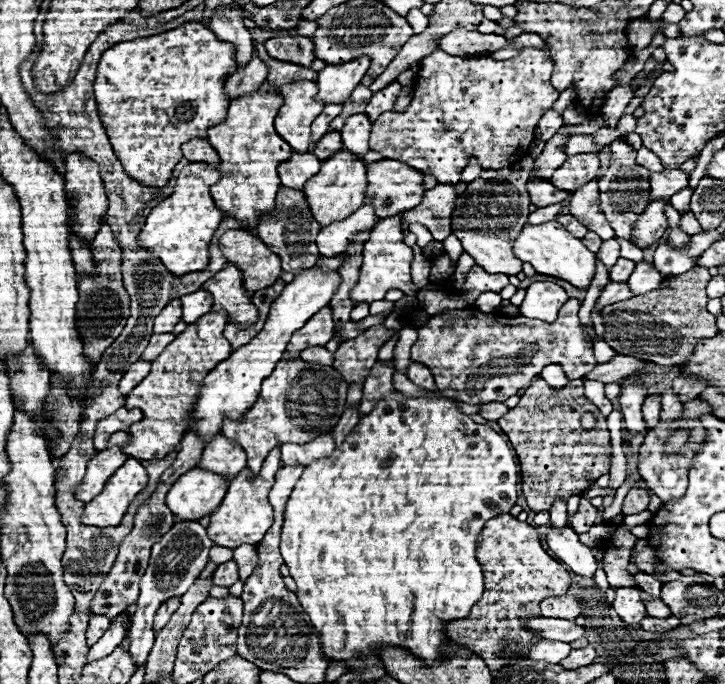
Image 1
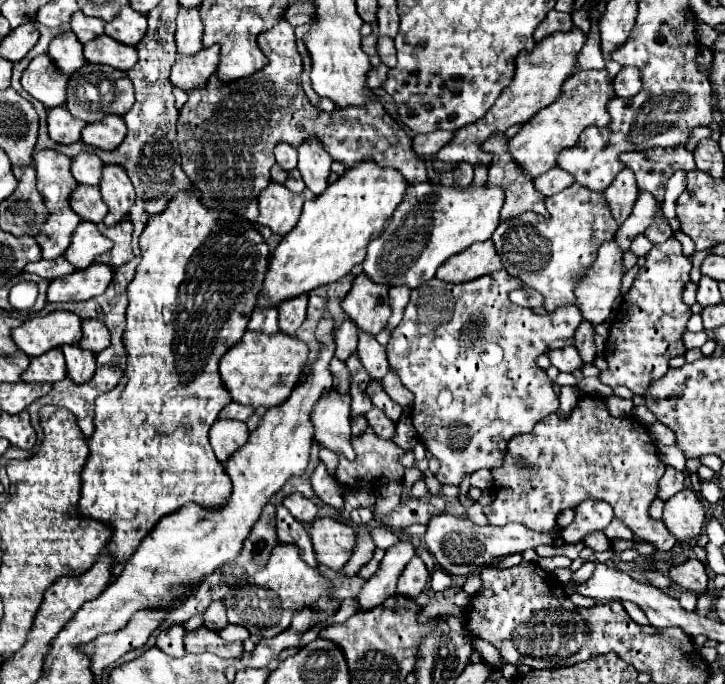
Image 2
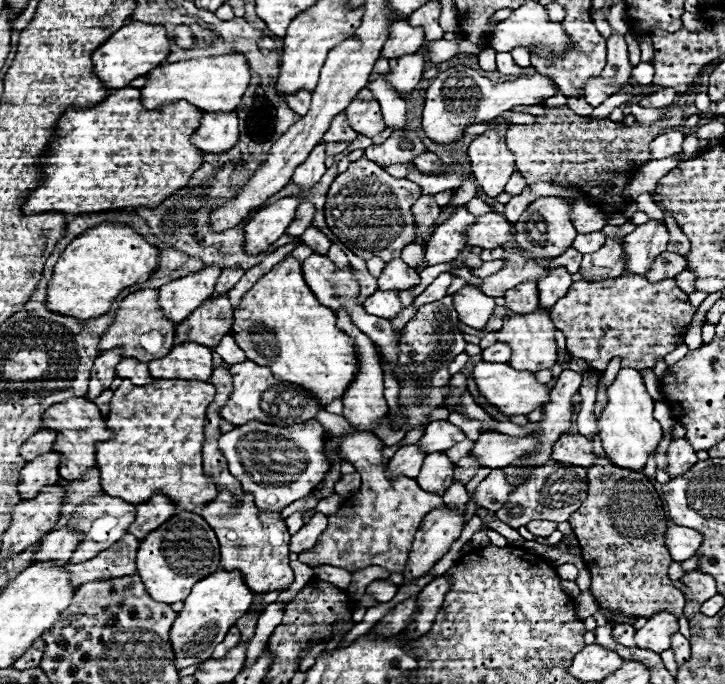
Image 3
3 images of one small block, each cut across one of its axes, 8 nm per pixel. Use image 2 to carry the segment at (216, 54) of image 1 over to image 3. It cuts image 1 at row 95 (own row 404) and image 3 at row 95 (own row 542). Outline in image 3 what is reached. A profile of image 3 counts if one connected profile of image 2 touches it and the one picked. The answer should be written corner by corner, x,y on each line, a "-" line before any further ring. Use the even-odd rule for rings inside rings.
120,88
92,108
68,110
56,124
56,138
44,150
40,186
24,198
22,214
94,214
158,206
202,164
202,152
190,142
200,114
188,102
144,110
138,88

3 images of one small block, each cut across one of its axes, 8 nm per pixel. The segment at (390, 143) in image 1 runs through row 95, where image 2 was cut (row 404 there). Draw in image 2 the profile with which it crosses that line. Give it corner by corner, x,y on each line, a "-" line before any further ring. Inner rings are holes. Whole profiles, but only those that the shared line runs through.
504,268
498,270
498,272
492,272
488,276
480,276
480,280
470,280
468,284
448,284
448,282
438,280
438,278
432,278
432,280
428,280
428,284
420,284
420,288
412,290
410,302
408,302
408,306
404,310
404,318
394,328
392,338
390,338
388,346
386,346
388,348
390,368
398,372
402,384
414,394
414,406
412,406
412,414
410,416
412,416
412,424
414,424
416,436
440,460
440,470
436,474
436,480
440,484
460,484
462,476
466,472
472,474
472,472
476,472
480,468
488,468
490,470
490,468
500,466
502,464
502,454
504,454
506,444
508,444
510,438
514,438
518,434
524,434
524,432
532,432
532,428
542,418
546,418
548,414
558,410
558,394
552,390
552,380
548,378
546,370
538,368
536,358
540,354
544,354
554,340
568,340
574,336
574,330
582,322
581,311
576,305
570,304
550,312
550,316
538,316
536,312
532,312
528,308
520,308
520,306
510,302
508,294
512,290
516,290
516,288
524,288
524,284
520,284
520,280
516,280
516,276
508,276
508,272

